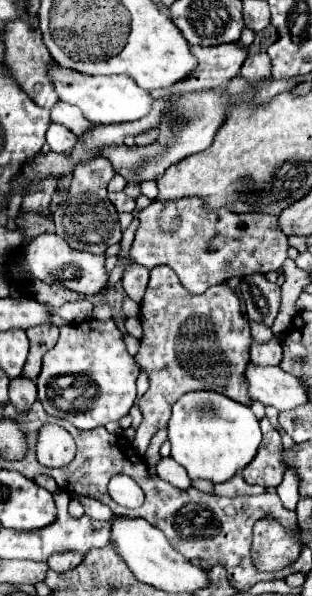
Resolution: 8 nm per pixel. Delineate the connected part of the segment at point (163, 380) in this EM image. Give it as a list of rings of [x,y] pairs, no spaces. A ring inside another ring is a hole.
[[[158,265],[150,271],[150,281],[140,305],[140,323],[142,323],[142,339],[140,339],[140,347],[138,353],[134,355],[140,371],[144,371],[148,375],[148,391],[138,399],[138,407],[142,413],[142,423],[136,429],[136,437],[134,437],[134,449],[144,455],[152,435],[158,429],[166,429],[166,423],[170,419],[170,409],[172,405],[190,391],[216,391],[222,393],[238,403],[250,405],[250,397],[246,395],[246,381],[242,379],[242,371],[246,367],[246,363],[250,361],[250,327],[244,319],[244,315],[240,313],[240,301],[236,297],[236,293],[220,283],[210,287],[206,293],[202,295],[190,295],[180,283],[178,277],[174,275],[174,271],[170,271],[170,267],[166,265]]]

